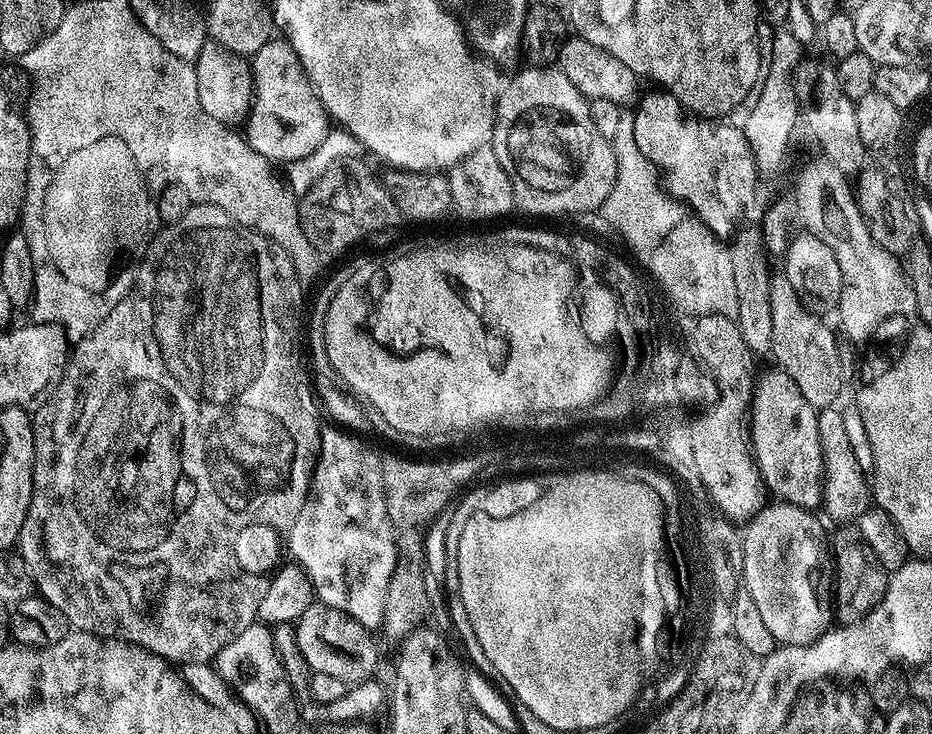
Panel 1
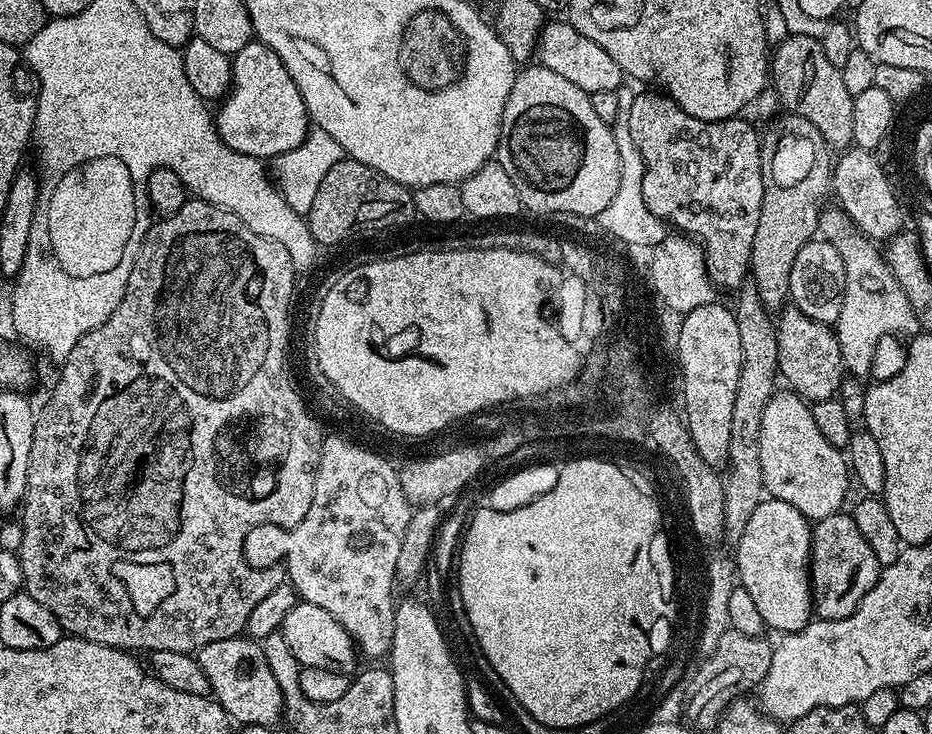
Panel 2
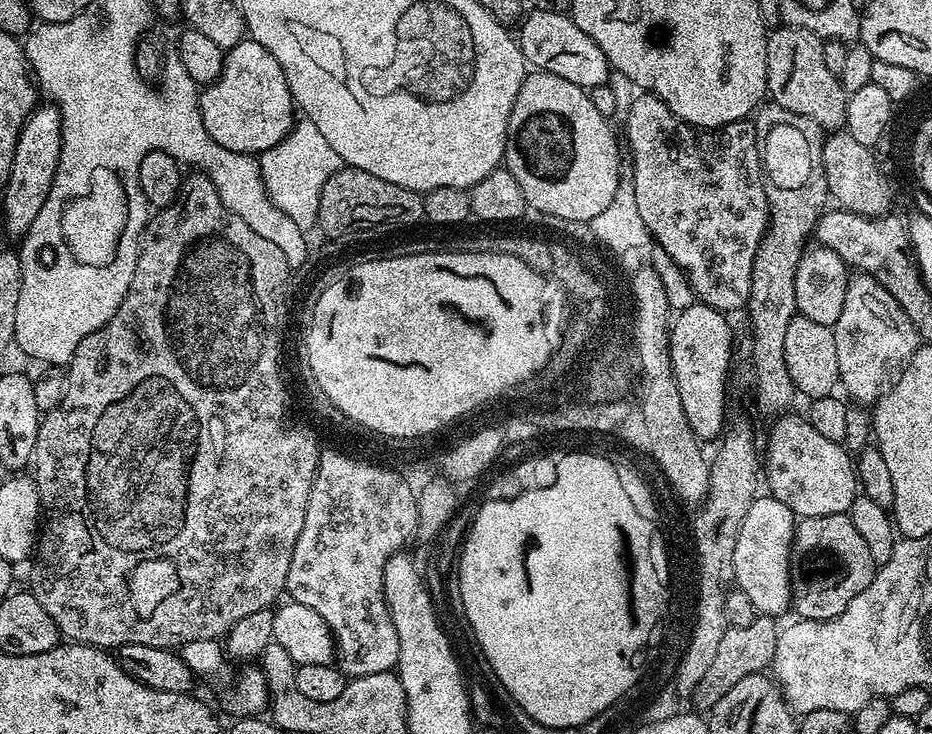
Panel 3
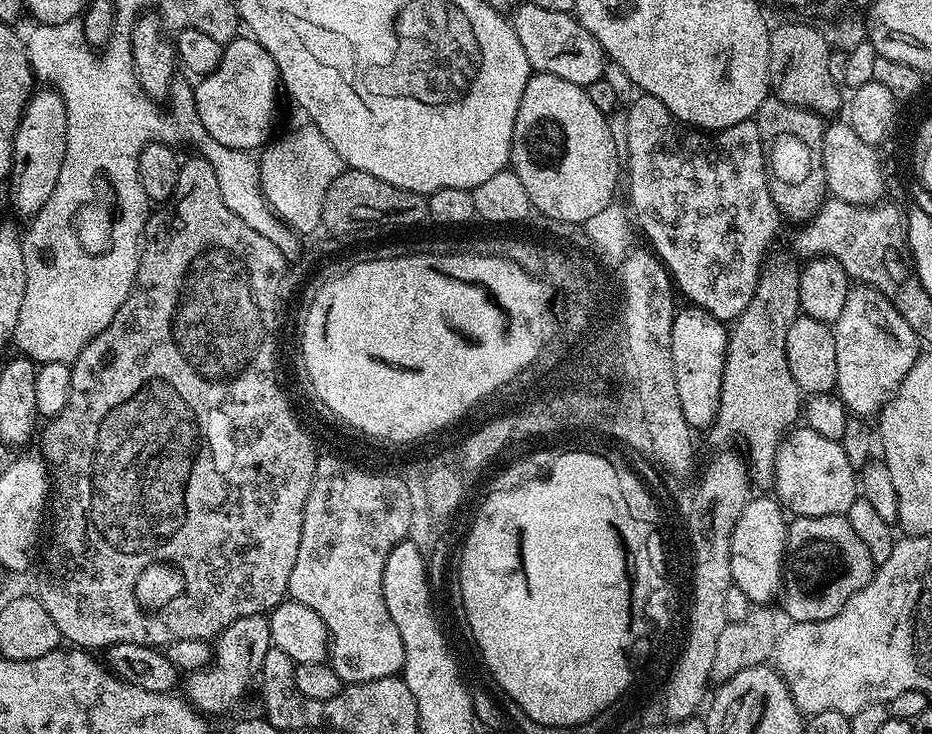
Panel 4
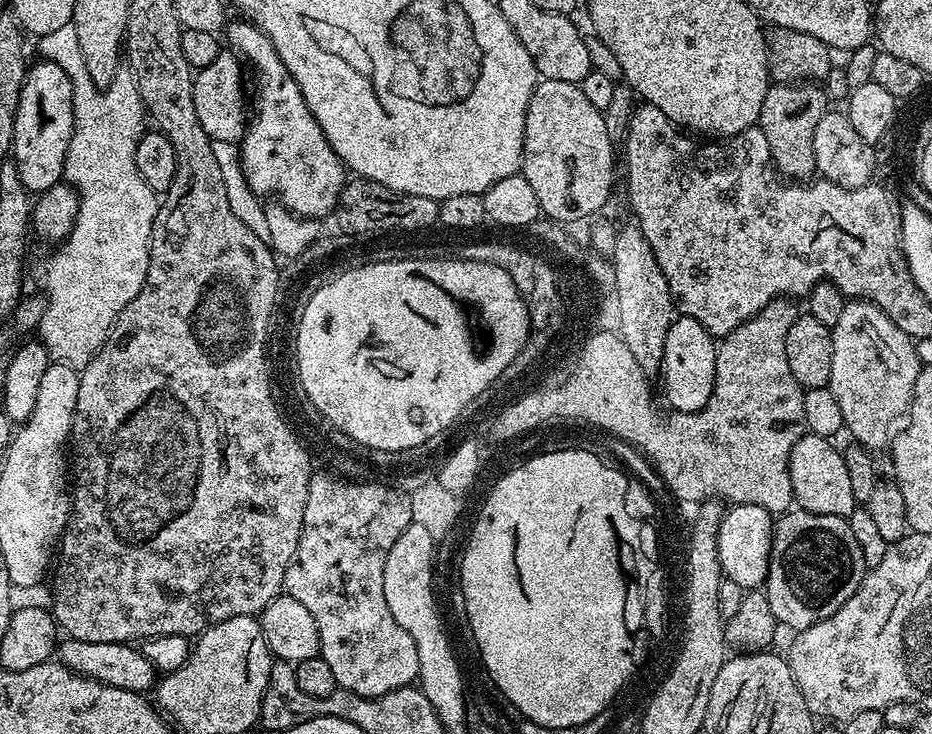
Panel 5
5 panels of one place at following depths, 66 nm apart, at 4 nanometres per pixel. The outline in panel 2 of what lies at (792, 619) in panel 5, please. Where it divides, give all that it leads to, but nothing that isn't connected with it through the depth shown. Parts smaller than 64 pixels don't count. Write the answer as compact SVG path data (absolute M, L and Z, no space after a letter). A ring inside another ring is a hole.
M841 510L812 524L810 545L810 587L812 607L821 620L841 620L856 612L856 608L870 594L878 582L882 565L874 558L874 550L862 538L854 518Z

